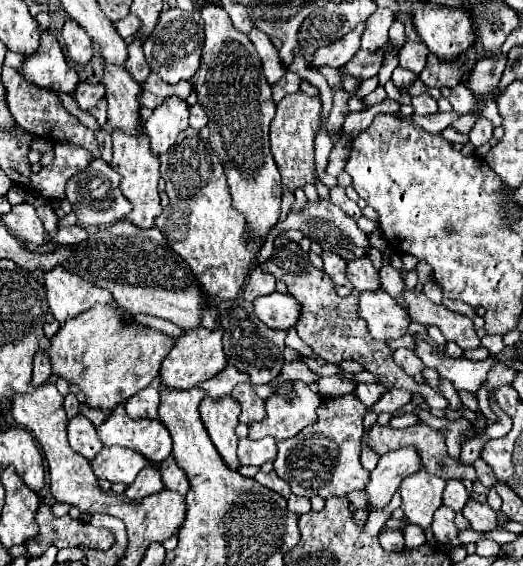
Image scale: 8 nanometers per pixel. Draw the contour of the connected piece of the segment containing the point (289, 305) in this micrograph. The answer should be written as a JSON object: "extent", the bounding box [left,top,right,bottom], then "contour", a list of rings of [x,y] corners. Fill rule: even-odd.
{"extent":[254,292,300,330],"contour":[[[272,292],[254,300],[256,316],[274,330],[286,330],[298,322],[300,306],[292,294]]]}

